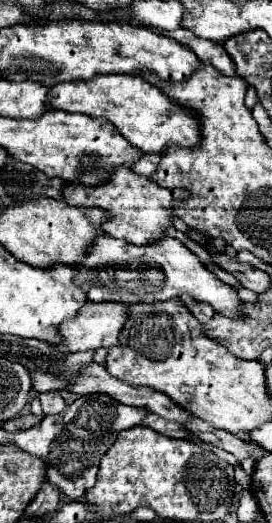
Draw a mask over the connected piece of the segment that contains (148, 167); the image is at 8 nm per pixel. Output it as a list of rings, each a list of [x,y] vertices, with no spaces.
[[[144,154],[142,160],[132,166],[132,170],[134,170],[136,174],[142,174],[142,176],[146,176],[146,178],[152,178],[152,174],[156,172],[156,168],[158,168],[158,164],[160,164],[160,158],[162,158],[162,154]]]

